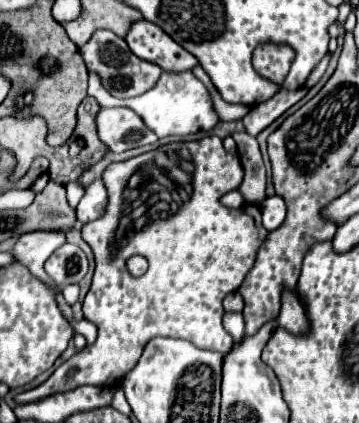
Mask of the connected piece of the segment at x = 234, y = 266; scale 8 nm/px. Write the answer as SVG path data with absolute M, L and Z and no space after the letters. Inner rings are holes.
M206 136L194 142L170 142L142 156L110 164L104 170L102 180L108 190L108 206L100 218L82 226L82 238L88 242L96 258L92 288L84 298L82 312L86 320L96 324L98 340L94 346L80 350L56 368L44 384L18 394L16 402L20 404L36 402L84 384L114 388L136 366L148 340L156 336L182 338L198 348L222 354L234 346L232 336L228 336L222 328L222 300L226 294L240 288L252 268L260 242L264 242L268 234L260 222L258 206L244 204L230 210L220 204L220 198L226 192L236 190L244 180L240 158L236 154L228 154L218 136ZM134 254L140 254L150 262L148 272L140 278L134 278L126 270L126 260Z

